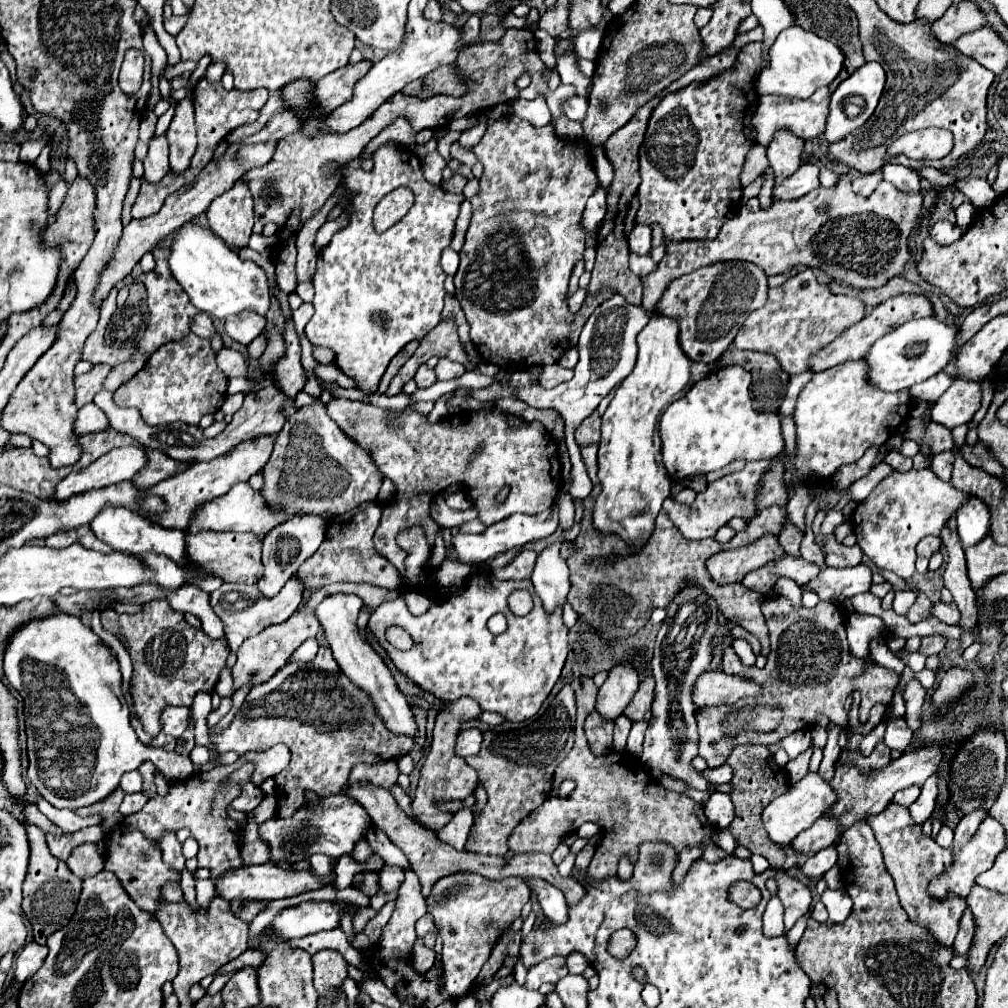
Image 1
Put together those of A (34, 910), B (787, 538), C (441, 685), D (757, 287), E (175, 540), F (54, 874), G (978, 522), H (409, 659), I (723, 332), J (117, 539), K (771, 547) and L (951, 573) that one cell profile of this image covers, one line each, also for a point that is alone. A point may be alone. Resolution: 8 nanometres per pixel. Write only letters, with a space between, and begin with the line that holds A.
A F
B
C H
D I
E J
G
K
L

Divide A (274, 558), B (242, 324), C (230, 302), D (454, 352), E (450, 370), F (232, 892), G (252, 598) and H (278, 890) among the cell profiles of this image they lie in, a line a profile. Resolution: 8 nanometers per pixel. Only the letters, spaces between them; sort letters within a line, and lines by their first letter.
A
B
C
D
E
F H
G

